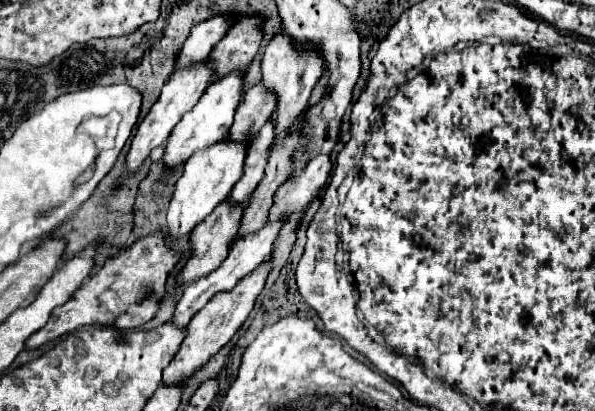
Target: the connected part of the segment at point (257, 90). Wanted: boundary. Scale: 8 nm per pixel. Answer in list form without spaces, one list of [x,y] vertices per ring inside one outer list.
[[[259,82],[255,84],[255,88],[249,88],[249,92],[245,92],[243,102],[237,108],[235,122],[229,130],[229,136],[239,140],[249,134],[253,138],[261,130],[265,120],[269,120],[271,114],[273,114],[273,96],[265,96],[265,88],[261,88]]]

